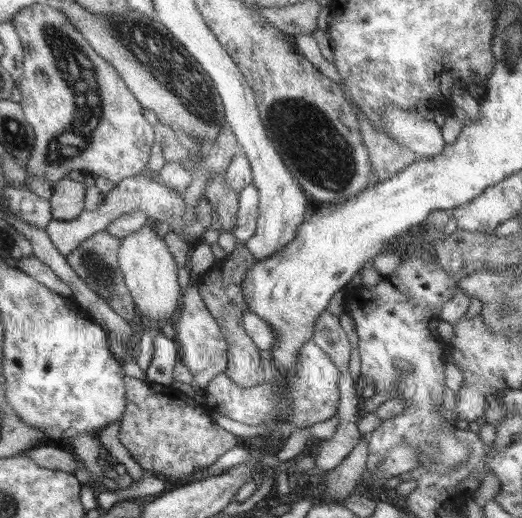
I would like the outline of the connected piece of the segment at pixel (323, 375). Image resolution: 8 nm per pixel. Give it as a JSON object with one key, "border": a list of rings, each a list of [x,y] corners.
{"border":[[[312,340],[305,343],[296,358],[296,372],[288,376],[274,376],[259,386],[241,388],[224,372],[219,373],[203,389],[205,407],[219,412],[247,426],[259,426],[265,419],[291,422],[298,428],[308,428],[317,422],[329,420],[338,413],[340,401],[340,370],[327,351]]]}

